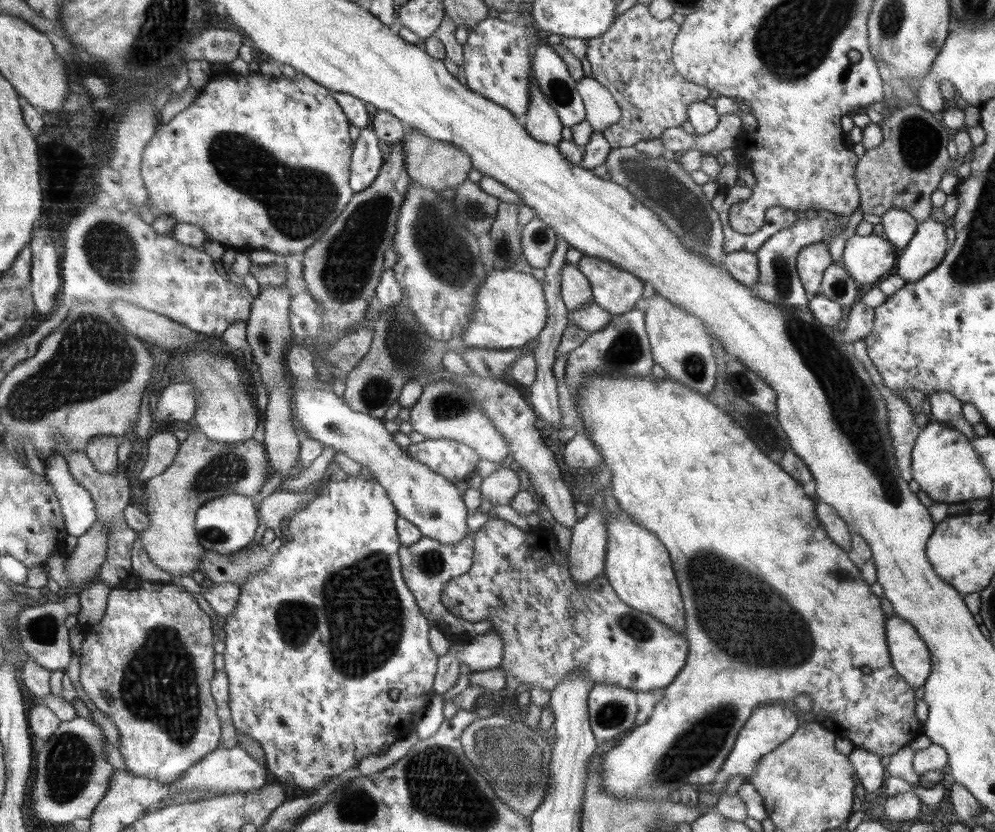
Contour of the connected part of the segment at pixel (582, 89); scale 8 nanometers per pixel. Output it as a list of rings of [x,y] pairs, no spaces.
[[[584,77],[576,83],[585,106],[585,119],[594,131],[604,132],[621,119],[621,110],[610,91],[595,78]]]

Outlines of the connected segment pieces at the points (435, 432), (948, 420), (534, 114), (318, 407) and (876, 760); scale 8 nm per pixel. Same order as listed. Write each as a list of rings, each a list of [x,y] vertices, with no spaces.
[[[432,380],[424,384],[422,395],[409,410],[409,421],[413,430],[428,439],[460,441],[473,448],[482,460],[490,460],[496,464],[500,464],[510,454],[507,440],[496,430],[480,405],[475,403],[468,387],[462,383],[456,383],[454,380]]]
[[[936,392],[929,395],[932,420],[938,421],[962,432],[969,439],[975,437],[973,424],[970,424],[962,412],[963,402],[948,392]]]
[[[531,70],[531,82],[529,82],[529,105],[526,114],[526,132],[536,140],[544,144],[557,145],[561,141],[561,132],[564,127],[560,122],[556,110],[548,104],[544,93],[536,84]]]
[[[317,386],[295,391],[297,417],[310,438],[324,446],[332,446],[367,466],[375,479],[385,488],[386,496],[394,503],[399,517],[412,522],[422,536],[442,544],[456,544],[470,532],[463,492],[441,474],[432,472],[425,464],[407,455],[384,427],[384,421],[352,410],[331,389]]]
[[[855,747],[849,758],[856,777],[860,780],[866,793],[876,792],[885,784],[888,774],[880,756]]]

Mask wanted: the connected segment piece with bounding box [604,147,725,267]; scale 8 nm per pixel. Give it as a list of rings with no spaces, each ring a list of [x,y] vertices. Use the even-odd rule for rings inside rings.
[[[622,147],[608,153],[604,166],[608,170],[607,178],[627,188],[636,200],[655,212],[686,249],[692,250],[698,257],[708,259],[716,267],[723,264],[725,238],[719,214],[704,196],[702,186],[693,181],[678,160],[652,158],[637,151],[636,147]]]

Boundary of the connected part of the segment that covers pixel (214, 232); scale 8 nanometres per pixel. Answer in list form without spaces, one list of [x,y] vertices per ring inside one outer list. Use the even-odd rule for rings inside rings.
[[[232,70],[216,73],[199,91],[188,108],[173,116],[168,124],[157,125],[157,132],[146,144],[147,147],[142,155],[141,177],[147,188],[147,193],[152,199],[152,207],[157,208],[162,214],[168,214],[178,223],[199,226],[208,239],[217,240],[226,248],[247,249],[250,252],[263,248],[276,253],[280,258],[285,258],[293,253],[303,254],[327,231],[333,220],[344,210],[353,197],[354,192],[349,185],[350,157],[353,153],[353,142],[349,138],[349,125],[349,120],[333,97],[332,91],[320,86],[301,72],[297,73],[294,80],[290,80],[284,75],[276,77],[264,75],[261,72],[250,72],[247,76]]]

